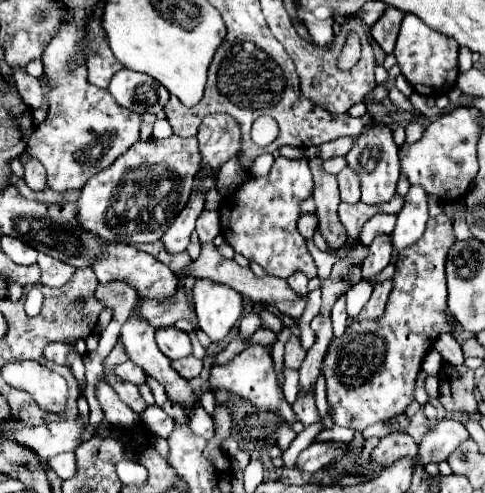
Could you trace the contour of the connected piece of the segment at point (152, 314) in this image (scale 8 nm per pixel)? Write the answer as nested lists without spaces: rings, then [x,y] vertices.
[[[179,287],[179,291],[167,301],[143,301],[141,305],[137,305],[137,313],[141,313],[141,317],[145,317],[145,321],[149,321],[149,325],[153,325],[155,329],[171,327],[179,319],[187,319],[193,329],[199,329],[195,309],[187,301],[183,287]]]

